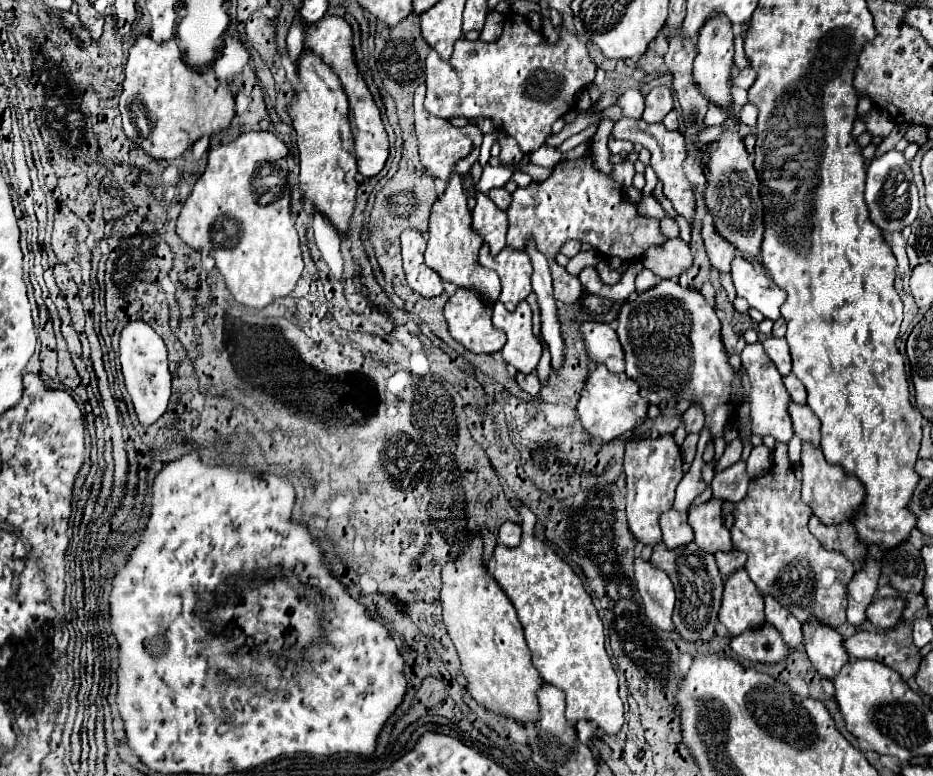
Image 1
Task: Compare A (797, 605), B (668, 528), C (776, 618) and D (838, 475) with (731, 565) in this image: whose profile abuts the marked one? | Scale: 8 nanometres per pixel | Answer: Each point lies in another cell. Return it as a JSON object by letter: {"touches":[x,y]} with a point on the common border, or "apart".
{"A":{"touches":[744,553]},"B":"apart","C":"apart","D":"apart"}

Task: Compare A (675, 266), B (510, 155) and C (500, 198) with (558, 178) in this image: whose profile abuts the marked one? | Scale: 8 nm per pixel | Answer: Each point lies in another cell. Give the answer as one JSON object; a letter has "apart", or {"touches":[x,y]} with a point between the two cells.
{"A":{"touches":[653,245]},"B":"apart","C":{"touches":[510,202]}}

